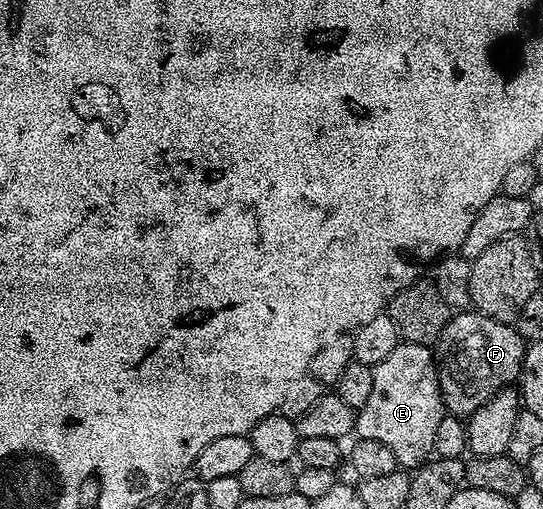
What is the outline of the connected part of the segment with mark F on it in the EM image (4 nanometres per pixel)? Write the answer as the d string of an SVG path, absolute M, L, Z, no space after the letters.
M476 309L454 314L435 344L437 380L446 412L468 417L493 395L518 382L526 342L516 326L482 315Z

